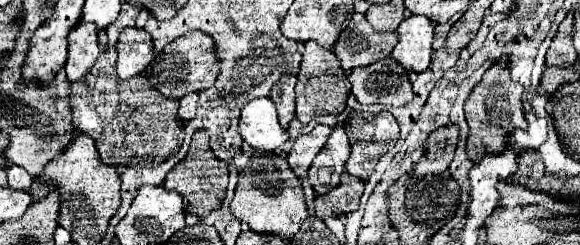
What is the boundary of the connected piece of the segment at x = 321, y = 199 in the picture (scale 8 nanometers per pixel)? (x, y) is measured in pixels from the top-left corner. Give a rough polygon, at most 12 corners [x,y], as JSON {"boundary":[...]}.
{"boundary":[[342,173],[338,187],[314,199],[316,217],[356,211],[362,179]]}

